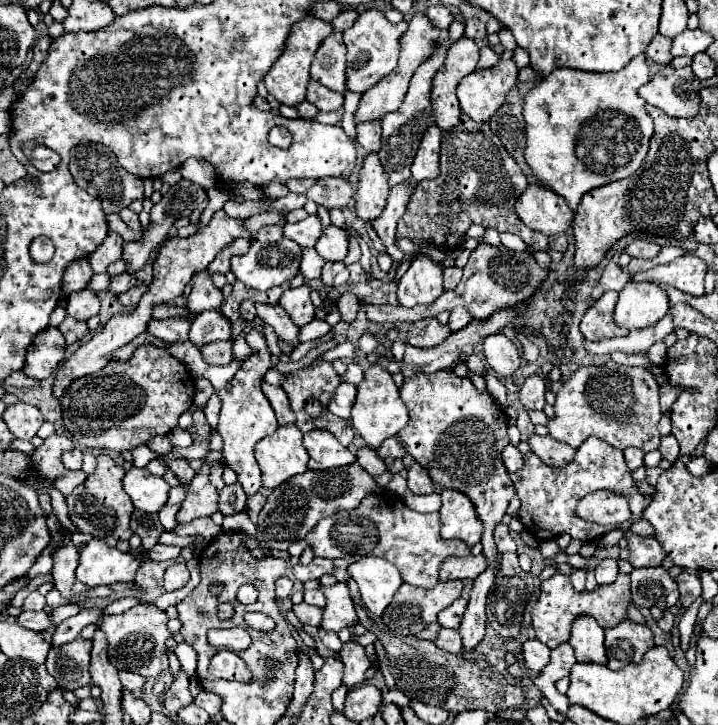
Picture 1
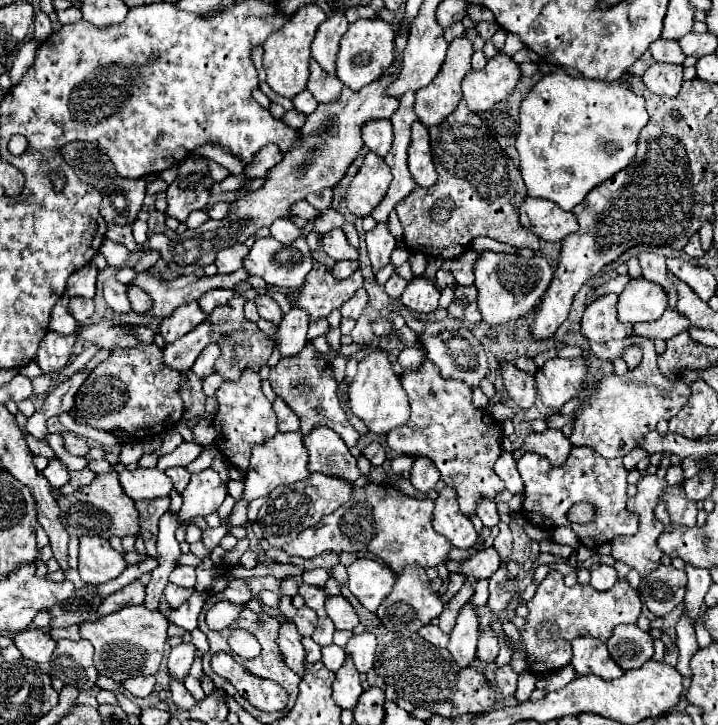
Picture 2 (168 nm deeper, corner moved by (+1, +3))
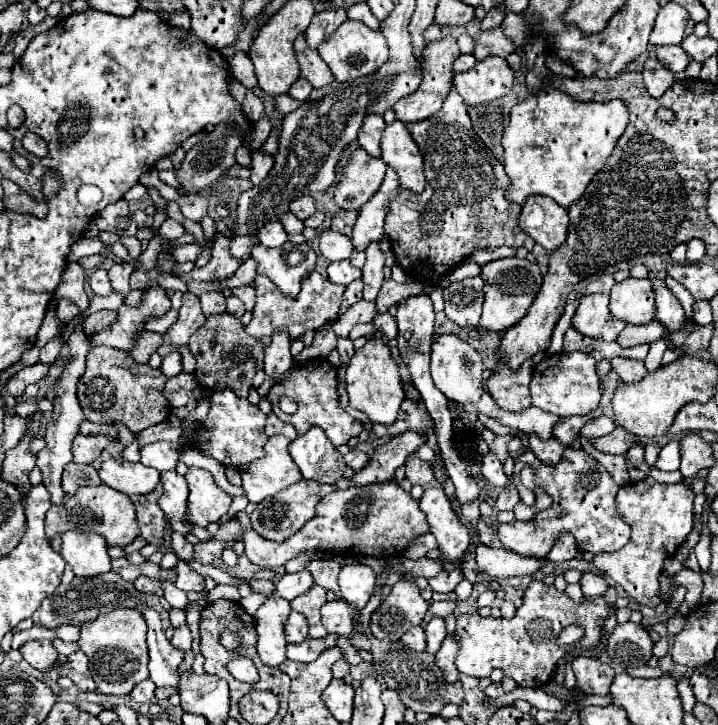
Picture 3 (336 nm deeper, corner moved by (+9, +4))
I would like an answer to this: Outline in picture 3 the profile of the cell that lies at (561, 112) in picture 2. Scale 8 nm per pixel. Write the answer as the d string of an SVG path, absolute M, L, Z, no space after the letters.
M545 85L541 93L529 95L521 103L511 109L509 127L503 133L503 149L505 149L505 173L511 179L511 189L505 193L509 201L523 205L529 195L547 195L555 199L561 207L569 207L575 203L591 183L593 175L603 169L607 159L611 157L617 139L623 135L629 125L629 109L625 109L625 101L615 99L607 103L597 101L573 101L567 93L559 93L553 85Z

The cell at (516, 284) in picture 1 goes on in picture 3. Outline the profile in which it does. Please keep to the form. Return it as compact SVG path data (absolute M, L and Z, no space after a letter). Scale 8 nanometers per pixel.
M507 257L507 259L497 259L491 263L485 263L479 273L485 281L485 303L483 303L483 313L479 327L491 329L497 333L503 333L505 329L513 327L519 319L525 317L527 309L531 307L541 283L543 275L537 263L531 263L527 259L517 259L517 257Z

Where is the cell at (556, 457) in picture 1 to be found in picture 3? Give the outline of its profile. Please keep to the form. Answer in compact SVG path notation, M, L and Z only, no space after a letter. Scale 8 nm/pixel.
M529 435L529 445L531 445L531 451L537 455L537 459L547 463L547 465L559 463L561 453L565 451L565 445L559 443L555 437L545 441L545 439L537 437L537 435Z

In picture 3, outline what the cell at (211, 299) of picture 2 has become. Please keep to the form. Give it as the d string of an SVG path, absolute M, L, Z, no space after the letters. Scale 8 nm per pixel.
M209 291L205 295L199 297L201 299L201 307L203 307L203 313L209 317L209 315L215 315L215 313L223 313L225 311L225 297L221 291Z

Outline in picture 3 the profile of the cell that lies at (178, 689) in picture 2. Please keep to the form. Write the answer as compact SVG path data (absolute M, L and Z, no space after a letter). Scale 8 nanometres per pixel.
M147 605L143 607L143 617L147 619L149 631L147 631L147 645L149 645L149 673L151 673L151 681L157 687L173 687L177 689L177 667L183 661L183 653L179 649L175 649L169 639L165 637L163 629L161 629L161 617L159 613Z

